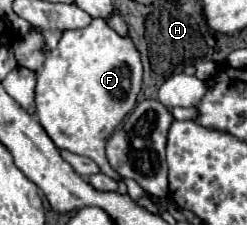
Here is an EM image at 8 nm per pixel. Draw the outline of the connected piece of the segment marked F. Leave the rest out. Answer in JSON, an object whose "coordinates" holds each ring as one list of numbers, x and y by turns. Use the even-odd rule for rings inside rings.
{"coordinates":[[91,19,91,23,87,27,63,33,57,47,47,53,47,59,41,67,41,71,37,73,37,89,35,89,37,91,37,95,35,95,37,119,39,119,41,127,47,131,47,135,51,137,51,141,59,149,67,149,71,153,91,157,101,169,101,173,118,181,121,179,127,185,131,199,145,197,147,193,133,179,121,177,110,166,107,157,105,157,105,143,107,143,107,137,113,133,113,129,121,123,121,119,135,107,135,101,137,101,137,95,141,89,141,77,143,77,141,53,137,51,133,37,131,35,123,37,117,31,113,31,107,25,107,19]]}

